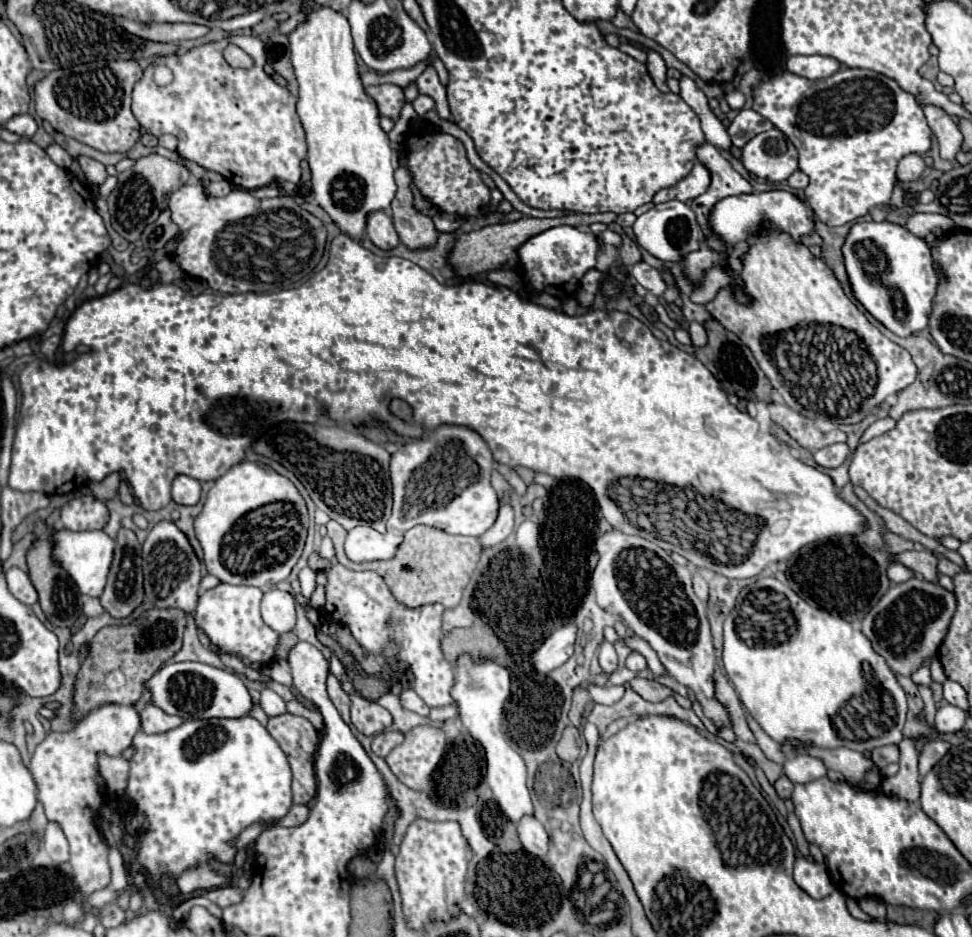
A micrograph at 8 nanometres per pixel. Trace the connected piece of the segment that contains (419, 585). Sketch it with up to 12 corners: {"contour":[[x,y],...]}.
{"contour":[[416,525],[376,571],[398,603],[454,609],[480,559],[474,537]]}

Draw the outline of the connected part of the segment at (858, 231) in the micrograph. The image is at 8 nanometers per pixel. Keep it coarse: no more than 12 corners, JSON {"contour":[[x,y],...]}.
{"contour":[[852,225],[852,291],[898,337],[928,329],[938,277],[924,239]]}

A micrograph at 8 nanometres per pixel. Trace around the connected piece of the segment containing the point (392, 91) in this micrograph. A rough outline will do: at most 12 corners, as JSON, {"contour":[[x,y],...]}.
{"contour":[[396,85],[366,87],[382,117],[394,123],[404,107],[404,91]]}

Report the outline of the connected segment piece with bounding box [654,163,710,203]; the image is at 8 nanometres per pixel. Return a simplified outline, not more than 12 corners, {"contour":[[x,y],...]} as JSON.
{"contour":[[696,163],[688,177],[658,191],[654,203],[696,199],[710,187],[710,171]]}

